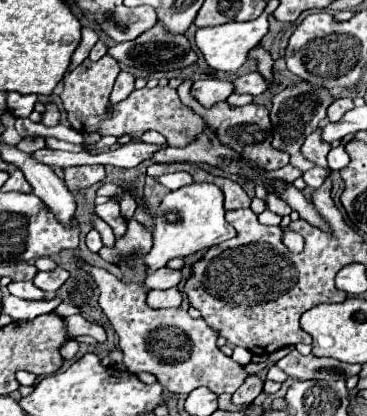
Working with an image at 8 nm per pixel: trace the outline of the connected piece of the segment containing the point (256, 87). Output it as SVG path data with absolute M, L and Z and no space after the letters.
M250 72L250 74L238 76L238 78L234 80L234 86L236 86L236 92L238 92L238 94L258 96L258 94L262 94L264 90L270 88L270 82L266 82L266 78L262 78L262 74Z

